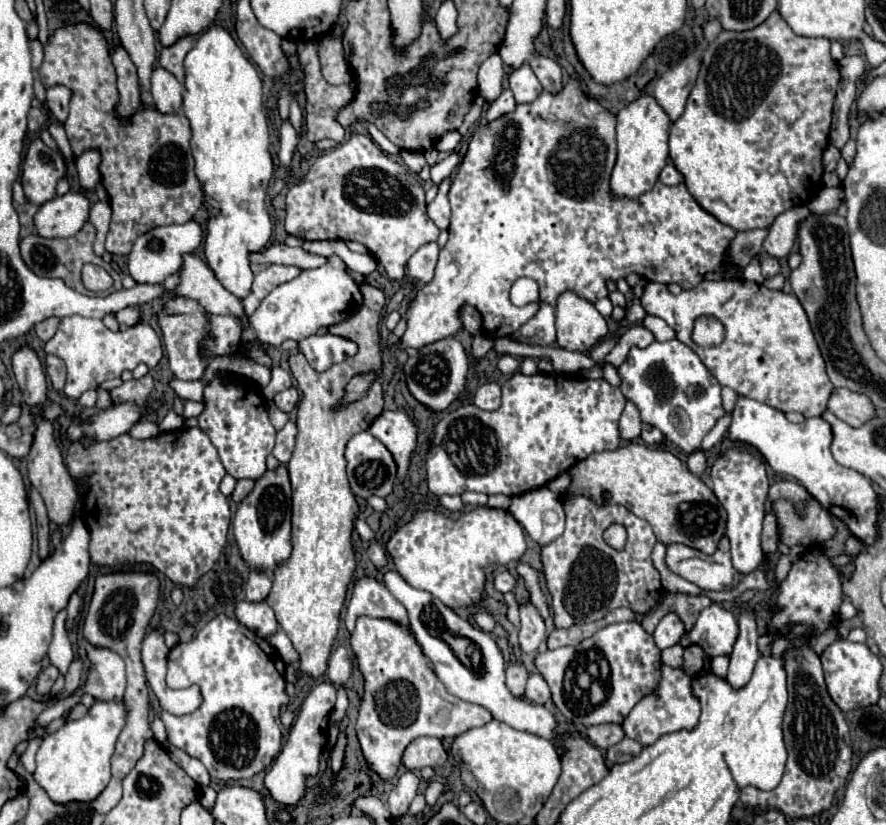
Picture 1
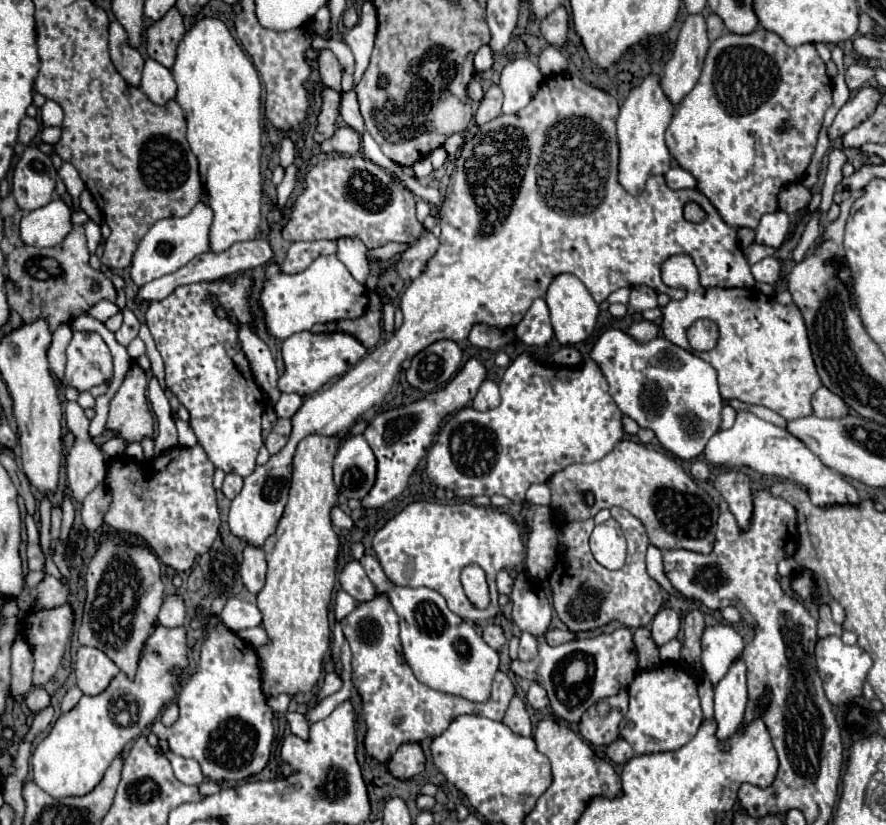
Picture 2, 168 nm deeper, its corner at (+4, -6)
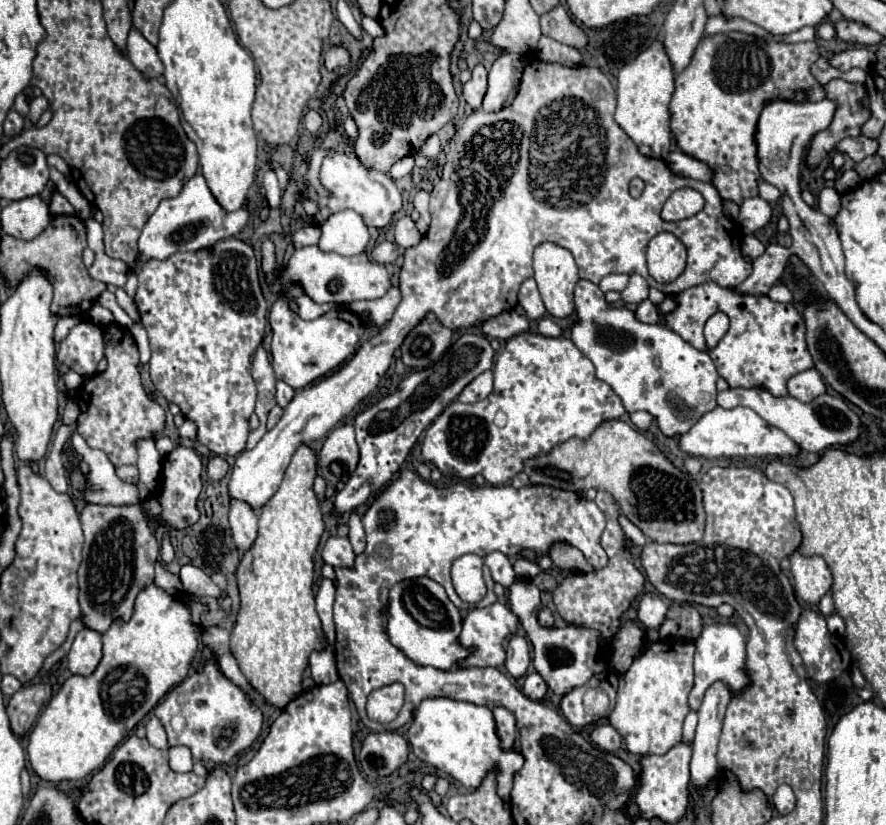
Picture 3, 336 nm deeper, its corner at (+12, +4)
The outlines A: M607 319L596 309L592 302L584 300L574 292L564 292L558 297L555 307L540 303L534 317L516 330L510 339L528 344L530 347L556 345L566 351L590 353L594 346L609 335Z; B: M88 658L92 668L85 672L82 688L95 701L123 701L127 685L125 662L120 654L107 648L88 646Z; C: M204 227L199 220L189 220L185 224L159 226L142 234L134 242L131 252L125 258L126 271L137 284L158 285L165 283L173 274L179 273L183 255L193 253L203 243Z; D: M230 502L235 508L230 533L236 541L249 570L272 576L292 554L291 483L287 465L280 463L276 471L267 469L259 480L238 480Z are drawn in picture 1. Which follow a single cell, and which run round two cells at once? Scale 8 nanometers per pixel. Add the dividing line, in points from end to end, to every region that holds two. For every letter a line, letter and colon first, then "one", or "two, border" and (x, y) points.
A: two, border (555, 307), (554, 326), (556, 330), (556, 344)
B: one
C: one
D: two, border (255, 480), (249, 494), (236, 506)

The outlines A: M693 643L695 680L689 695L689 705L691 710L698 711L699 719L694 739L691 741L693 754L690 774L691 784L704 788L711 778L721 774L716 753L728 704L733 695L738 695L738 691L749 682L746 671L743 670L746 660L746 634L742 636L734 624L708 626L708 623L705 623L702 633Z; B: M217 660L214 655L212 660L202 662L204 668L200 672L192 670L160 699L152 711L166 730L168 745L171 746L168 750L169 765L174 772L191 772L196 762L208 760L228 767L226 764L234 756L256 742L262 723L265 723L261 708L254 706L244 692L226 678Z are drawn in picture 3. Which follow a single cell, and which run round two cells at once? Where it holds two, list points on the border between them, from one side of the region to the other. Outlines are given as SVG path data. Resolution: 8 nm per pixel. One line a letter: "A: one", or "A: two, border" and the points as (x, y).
A: two, border (733, 694), (731, 688), (723, 680), (716, 679), (705, 690), (697, 710)
B: two, border (171, 747), (183, 744), (190, 751), (195, 762)

